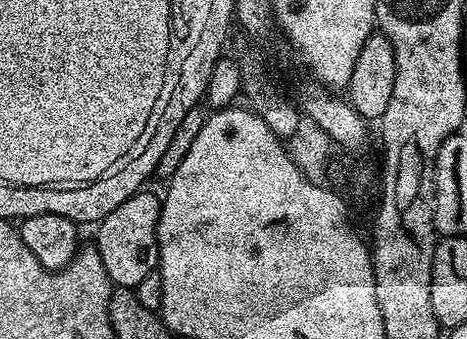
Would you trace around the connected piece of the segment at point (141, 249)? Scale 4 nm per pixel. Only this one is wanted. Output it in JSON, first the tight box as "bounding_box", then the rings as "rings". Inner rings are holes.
{"bounding_box":[94,188,161,288],"rings":[[[148,188],[130,196],[126,204],[118,204],[110,216],[106,216],[95,227],[94,245],[98,256],[102,256],[102,268],[106,268],[113,287],[134,288],[138,280],[150,276],[160,265],[158,244],[158,220],[161,199],[155,198]]]}

